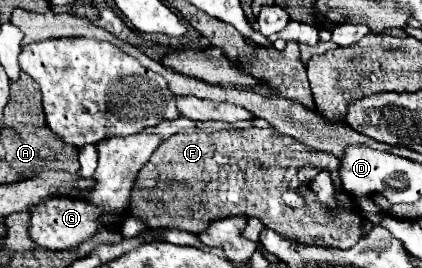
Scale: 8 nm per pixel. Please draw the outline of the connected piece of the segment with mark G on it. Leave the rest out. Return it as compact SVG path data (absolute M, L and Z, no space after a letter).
M140 132L126 138L108 138L98 146L98 168L92 176L94 186L90 190L78 190L76 194L54 196L28 208L28 234L34 244L48 250L68 250L84 244L102 228L120 230L124 216L132 204L132 188L138 172L150 160L152 152L160 144L160 136Z

